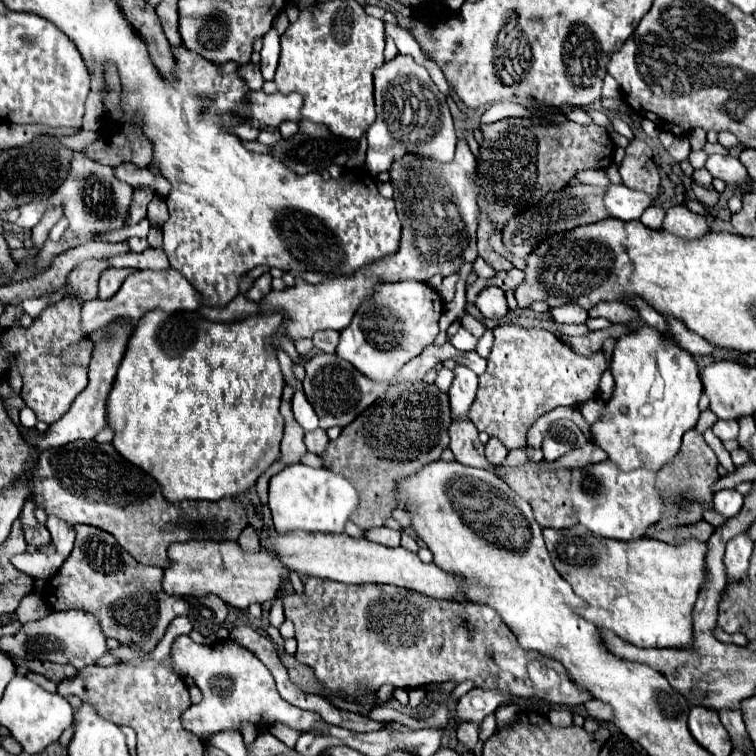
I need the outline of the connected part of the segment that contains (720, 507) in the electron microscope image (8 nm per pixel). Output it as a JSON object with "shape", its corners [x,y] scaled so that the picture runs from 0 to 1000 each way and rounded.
{"shape":[[[955,647],[944,655],[942,673],[955,679],[958,684],[971,684],[981,673],[981,665],[984,665],[981,652],[976,652],[974,647]]]}

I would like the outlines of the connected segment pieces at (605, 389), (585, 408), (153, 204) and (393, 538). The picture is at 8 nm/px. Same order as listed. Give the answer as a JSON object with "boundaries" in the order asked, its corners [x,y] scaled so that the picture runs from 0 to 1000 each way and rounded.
{"boundaries":[[[[802,488],[799,496],[796,496],[796,501],[794,501],[794,525],[796,525],[796,530],[807,528],[810,512],[812,512],[812,501],[810,501],[810,493]]],[[[775,530],[772,536],[767,536],[767,546],[770,546],[772,557],[783,562],[783,560],[794,552],[796,538],[799,538],[799,533],[796,533],[796,530]]],[[[204,261],[194,274],[194,288],[204,300],[214,298],[222,290],[222,275],[214,261]]],[[[497,697],[497,700],[489,700],[489,702],[481,702],[481,710],[487,710],[489,716],[513,721],[513,724],[529,721],[529,702],[519,702],[519,700],[511,700],[511,697]]]]}

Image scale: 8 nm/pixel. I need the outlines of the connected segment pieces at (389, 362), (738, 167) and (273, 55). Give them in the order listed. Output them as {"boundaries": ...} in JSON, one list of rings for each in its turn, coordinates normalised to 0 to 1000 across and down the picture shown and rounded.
{"boundaries":[[[[537,369],[526,374],[505,374],[497,380],[492,393],[474,406],[474,411],[466,419],[466,427],[458,435],[452,435],[444,470],[450,475],[463,478],[476,493],[481,493],[495,504],[519,504],[534,480],[553,472],[558,462],[577,448],[582,417],[585,417],[585,396],[566,374],[548,372],[548,369]]],[[[939,205],[934,224],[942,229],[942,234],[950,234],[960,242],[981,242],[989,237],[987,221],[968,205]]],[[[360,36],[352,46],[348,49],[349,62],[347,62],[347,81],[344,81],[344,89],[347,89],[347,99],[349,99],[349,107],[360,107],[362,104],[362,97],[368,89],[368,73],[370,73],[370,46],[368,41]]]]}

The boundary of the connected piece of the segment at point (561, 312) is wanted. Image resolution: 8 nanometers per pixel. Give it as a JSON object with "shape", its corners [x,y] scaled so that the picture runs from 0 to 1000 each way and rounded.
{"shape":[[[761,401],[728,409],[725,414],[742,429],[771,429],[779,419],[778,413]]]}

